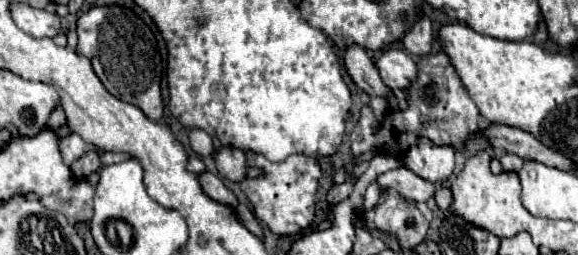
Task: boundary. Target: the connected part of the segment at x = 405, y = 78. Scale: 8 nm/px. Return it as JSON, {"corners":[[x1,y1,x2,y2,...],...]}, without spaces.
{"corners":[[387,50,377,60,379,74,391,90,405,90,417,80,417,64,403,50]]}

